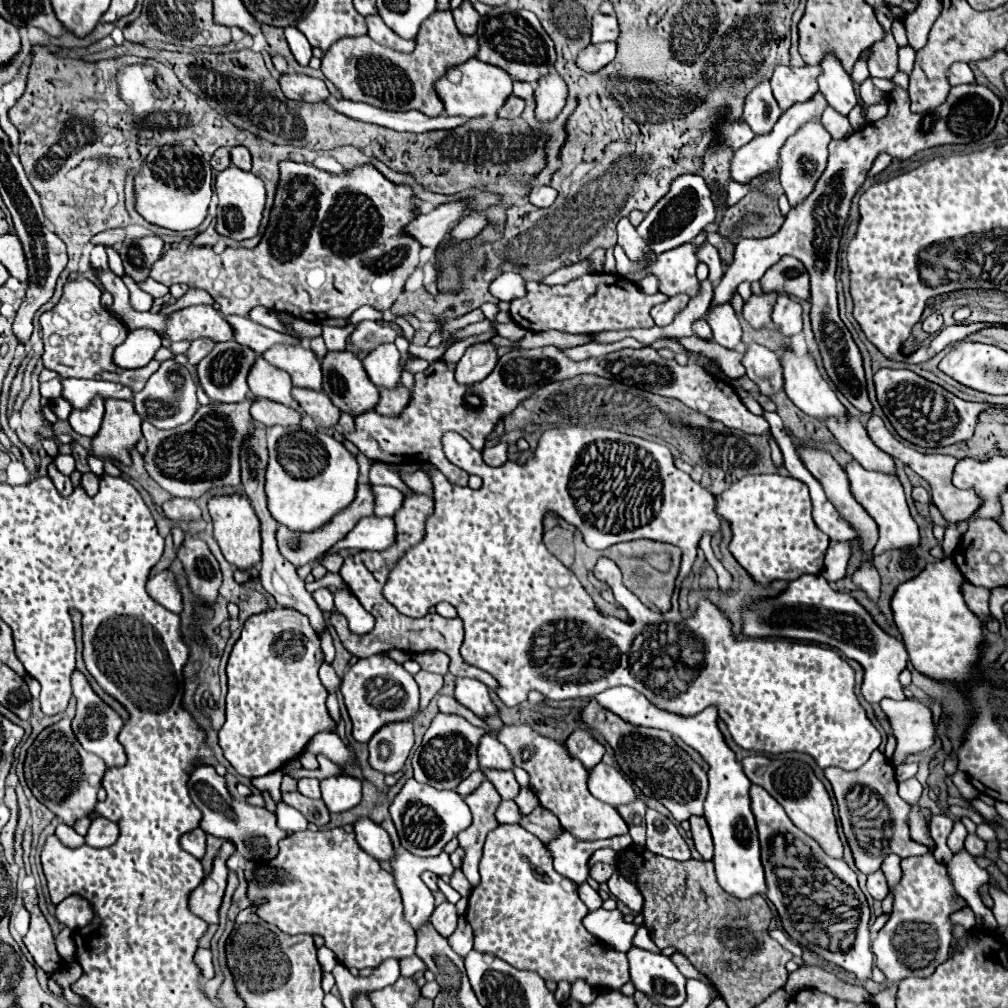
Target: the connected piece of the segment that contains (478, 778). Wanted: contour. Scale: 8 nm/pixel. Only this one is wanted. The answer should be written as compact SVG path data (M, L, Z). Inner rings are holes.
M476 770L476 772L472 772L464 782L460 782L460 786L456 788L456 792L458 792L460 796L468 796L470 792L474 792L474 790L482 784L484 778L486 778L486 776L482 774L482 770Z

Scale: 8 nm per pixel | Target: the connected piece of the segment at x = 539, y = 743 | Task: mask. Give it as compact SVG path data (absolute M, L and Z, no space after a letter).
M440 696L438 708L444 714L464 716L470 724L484 728L488 734L494 734L508 748L514 766L524 768L530 774L530 788L536 794L536 798L540 800L540 804L546 810L550 810L560 820L562 828L572 832L572 836L576 836L580 840L596 840L596 838L614 838L614 836L628 834L628 826L622 820L622 816L612 806L604 804L602 800L598 800L590 794L590 790L586 786L588 772L576 758L572 758L568 754L564 742L540 736L536 730L532 730L526 724L502 726L498 732L494 732L492 728L488 728L484 724L484 720L480 720L476 714L468 712L468 708L464 708L454 696Z

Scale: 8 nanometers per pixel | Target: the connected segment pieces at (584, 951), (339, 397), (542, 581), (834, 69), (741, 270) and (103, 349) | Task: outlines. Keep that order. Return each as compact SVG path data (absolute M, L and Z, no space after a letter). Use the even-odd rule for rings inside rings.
M502 824L494 828L484 842L478 870L480 884L472 888L466 912L466 920L474 928L474 950L490 952L500 960L506 960L514 968L540 974L544 980L574 982L582 978L596 990L620 990L630 980L626 954L618 950L606 950L606 946L582 924L582 918L588 914L588 910L596 910L602 906L600 894L588 882L580 884L576 892L576 884L554 870L550 852L534 834L526 832L520 824Z
M342 350L342 352L326 352L322 358L322 390L330 396L330 400L350 416L358 416L362 412L368 412L368 408L374 408L378 402L378 388L368 380L368 374L362 368L360 358L354 352Z
M578 426L546 430L538 440L532 458L522 466L508 460L502 466L492 468L484 464L482 454L478 452L478 466L468 466L468 474L478 474L482 478L484 484L480 490L448 482L438 468L420 466L420 470L432 480L434 512L424 524L424 540L408 548L404 556L396 560L382 594L398 612L410 618L426 616L438 602L452 604L464 622L466 632L462 658L496 678L496 694L506 706L522 704L532 690L548 700L568 700L584 696L592 698L606 688L624 684L644 694L652 704L682 716L694 716L706 706L716 706L718 716L726 722L734 742L744 750L764 754L796 750L810 754L820 768L836 766L858 770L880 746L882 738L866 718L866 712L854 694L854 670L836 650L795 640L737 638L732 635L728 616L706 598L700 600L696 616L682 618L678 610L678 588L694 564L698 540L706 530L718 532L720 518L727 520L732 530L728 546L732 556L754 582L768 586L774 580L796 580L802 574L822 572L830 540L812 520L812 502L804 482L782 474L748 474L718 495L716 502L706 488L674 466L672 454L664 444L618 430ZM548 512L554 512L576 526L582 532L584 542L596 550L638 538L678 546L682 550L682 562L672 608L666 614L652 612L628 592L628 588L622 588L620 580L610 580L608 560L600 560L594 568L594 576L612 588L616 600L628 610L630 620L622 622L618 618L602 616L588 592L578 584L578 578L558 562L556 556L550 556L544 546L544 516Z
M832 54L824 56L820 66L824 70L818 78L820 92L824 94L830 108L834 108L842 116L848 116L850 110L858 104L858 96L854 92L850 76L844 72L840 62Z
M964 84L964 86L954 86L946 98L944 104L934 108L932 112L924 114L914 114L910 112L910 98L908 90L896 88L894 92L888 94L890 100L890 110L888 114L878 120L866 124L862 130L852 132L848 138L842 140L832 140L828 144L830 158L824 174L820 176L814 192L806 198L800 208L790 210L786 222L782 228L762 240L740 240L736 250L734 250L734 262L722 276L720 286L714 288L714 304L724 304L730 302L732 292L738 288L740 282L744 280L760 280L764 276L764 270L776 264L782 256L794 256L798 258L812 282L812 330L816 336L816 342L820 346L820 354L824 360L824 368L830 376L830 380L836 384L836 388L860 410L860 412L872 412L872 404L868 400L866 392L866 380L864 380L864 368L862 368L862 356L858 346L854 344L848 328L838 316L838 302L836 302L836 254L838 254L838 244L842 236L844 222L848 218L850 202L858 188L864 184L868 170L876 156L880 152L888 152L894 158L906 160L914 156L920 150L932 148L932 146L942 146L942 144L970 144L976 140L982 140L988 136L998 120L1000 114L1000 98L986 86L980 84Z
M88 279L66 282L60 302L44 314L48 324L40 324L44 338L42 362L60 378L94 378L120 382L124 386L130 386L134 392L140 392L146 380L156 372L156 368L160 368L160 362L152 360L148 366L138 370L124 370L112 362L112 352L120 342L126 340L128 330L118 318L104 310L100 302L101 294L100 289Z

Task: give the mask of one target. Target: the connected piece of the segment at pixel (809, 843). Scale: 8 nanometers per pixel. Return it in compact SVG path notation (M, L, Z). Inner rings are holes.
M752 784L750 796L760 834L762 866L768 886L766 898L776 906L786 934L824 960L852 972L858 980L870 978L874 966L874 954L870 950L870 907L858 888L856 872L848 868L844 860L828 856L818 842L796 828L784 808L764 788ZM810 872L824 872L828 878L824 878L822 884L812 886L812 882L808 882L802 886L802 876L808 876ZM824 892L828 892L826 902Z

